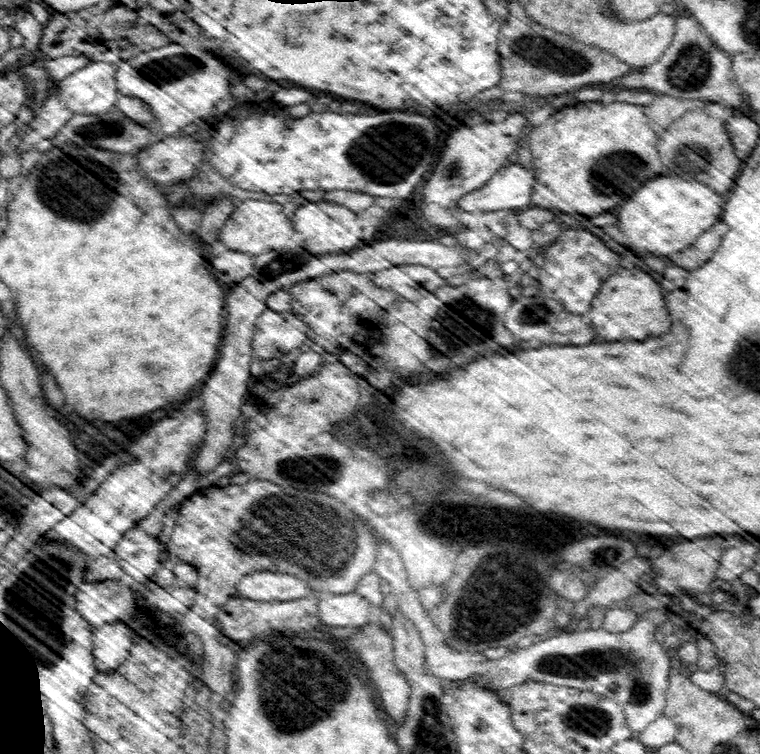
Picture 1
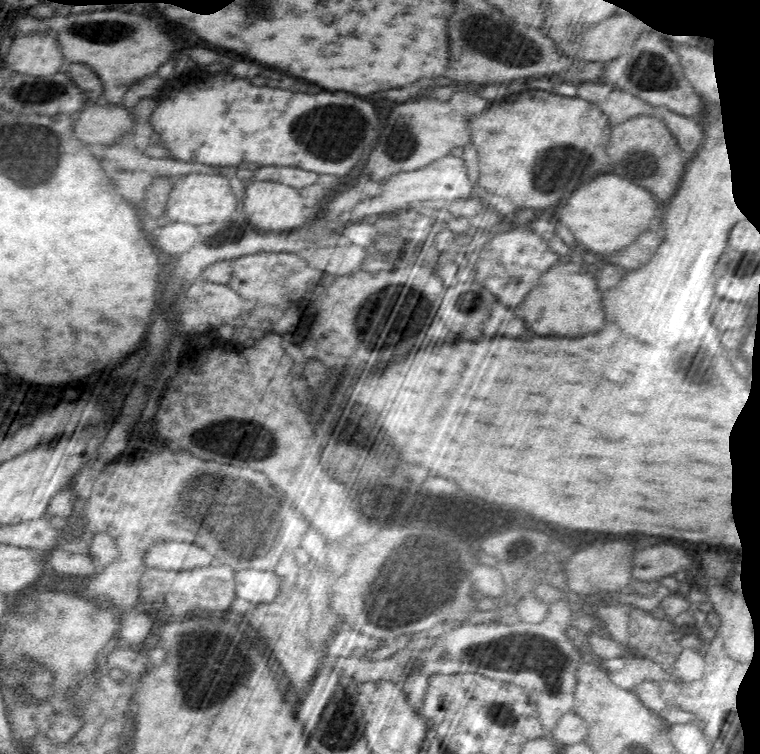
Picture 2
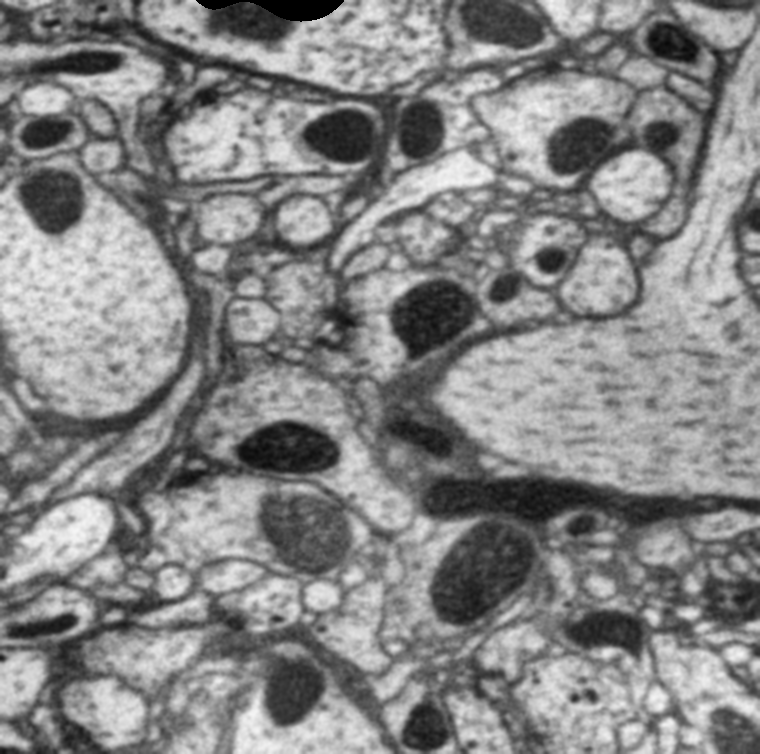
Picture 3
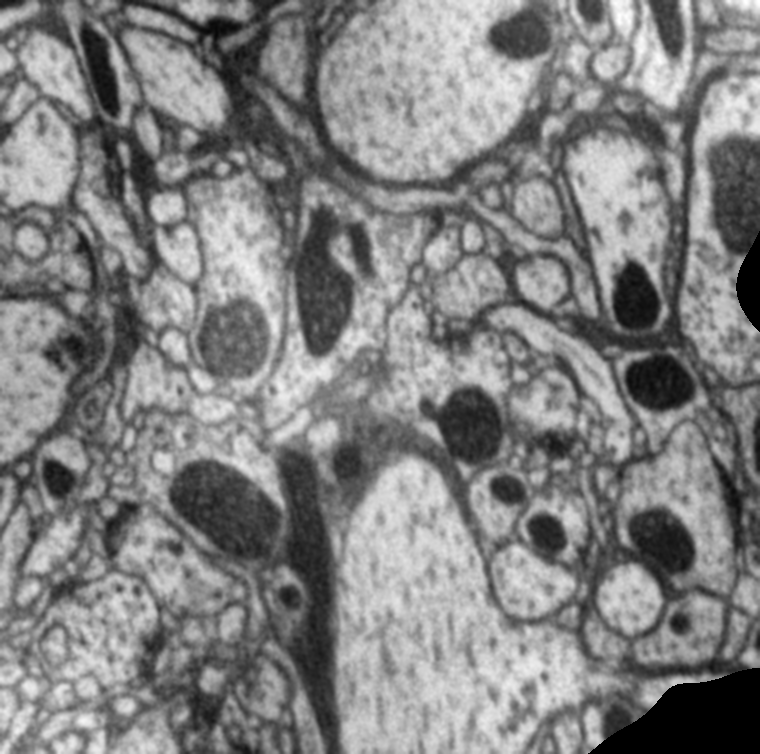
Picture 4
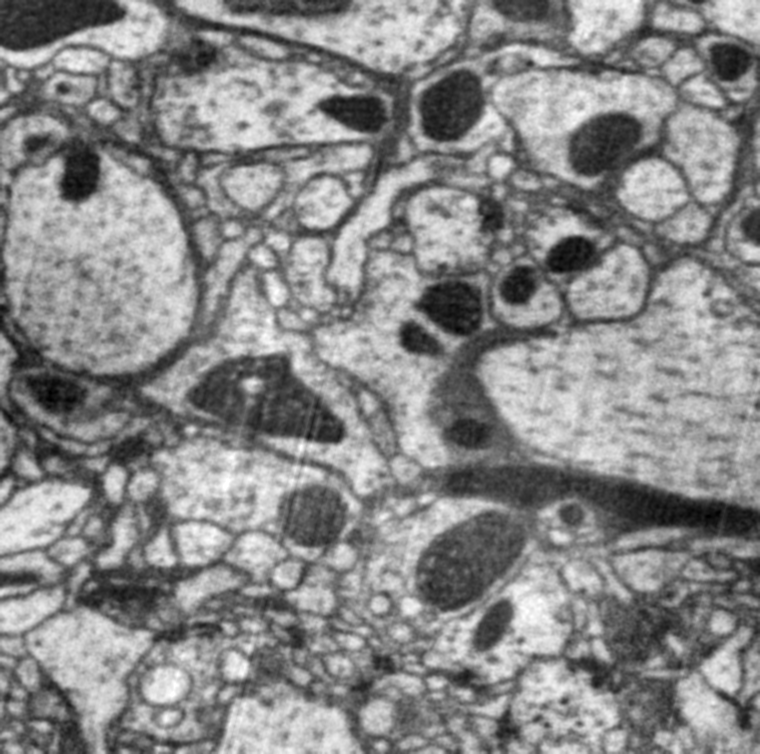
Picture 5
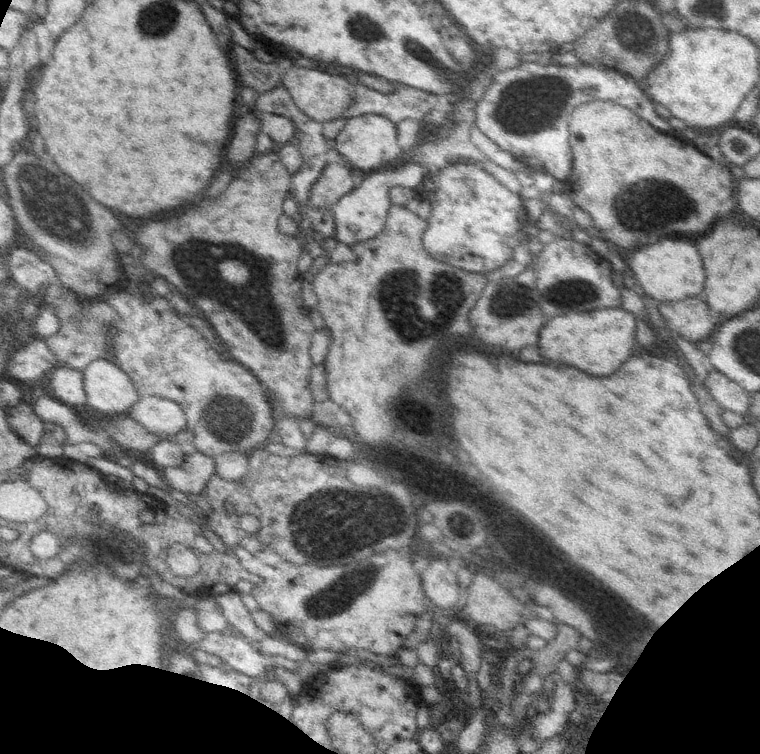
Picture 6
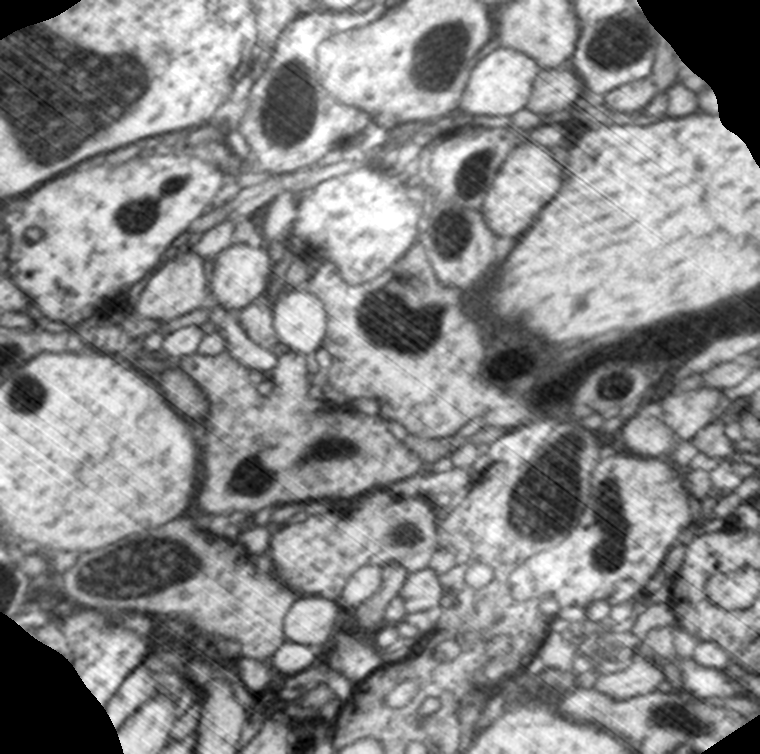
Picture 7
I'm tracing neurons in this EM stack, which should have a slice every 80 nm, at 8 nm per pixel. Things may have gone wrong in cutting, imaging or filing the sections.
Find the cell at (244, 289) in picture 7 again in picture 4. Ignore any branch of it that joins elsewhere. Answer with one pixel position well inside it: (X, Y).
(542, 282)

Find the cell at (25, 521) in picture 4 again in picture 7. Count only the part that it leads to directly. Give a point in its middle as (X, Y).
(643, 675)

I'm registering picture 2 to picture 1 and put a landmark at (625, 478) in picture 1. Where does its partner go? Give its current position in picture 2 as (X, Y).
(552, 470)

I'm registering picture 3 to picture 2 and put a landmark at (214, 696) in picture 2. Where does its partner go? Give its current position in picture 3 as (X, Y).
(301, 707)

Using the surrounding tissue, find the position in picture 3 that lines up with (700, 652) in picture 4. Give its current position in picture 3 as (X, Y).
(692, 127)

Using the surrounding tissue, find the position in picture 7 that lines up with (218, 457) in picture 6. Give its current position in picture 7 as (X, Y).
(431, 559)

